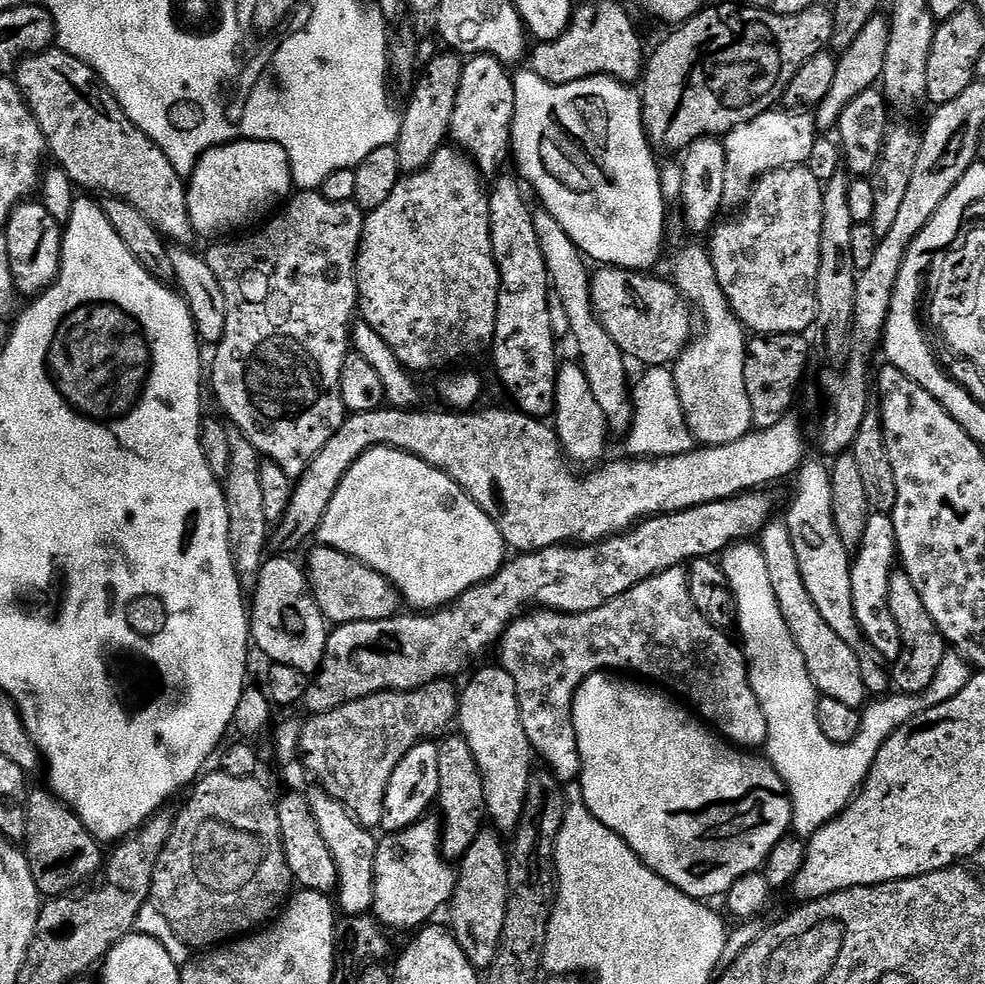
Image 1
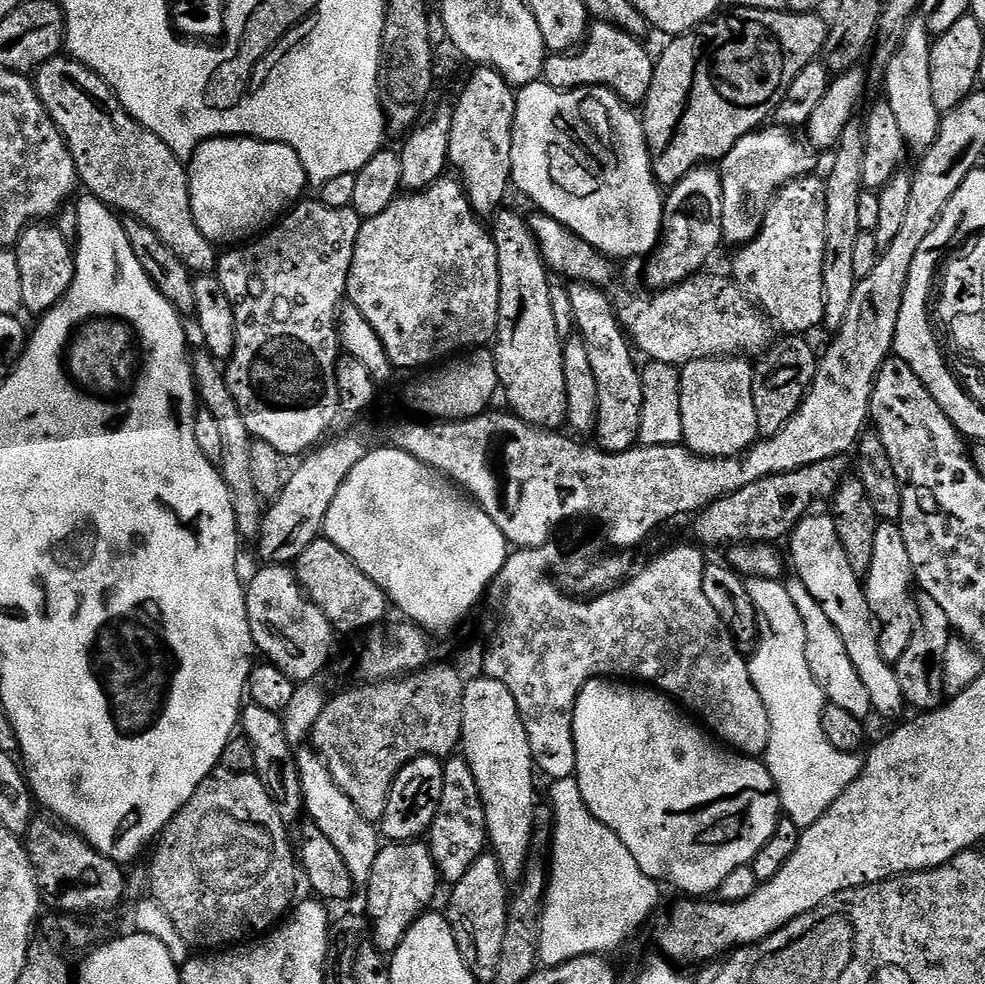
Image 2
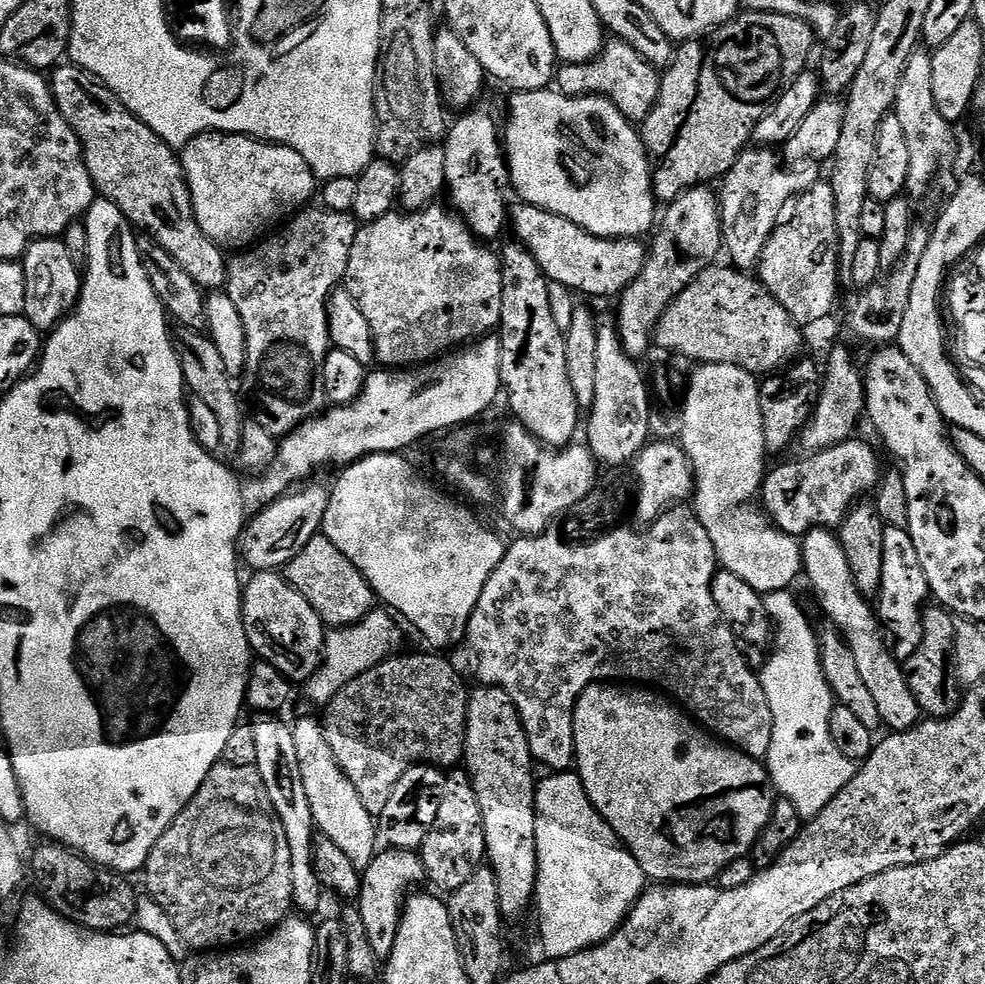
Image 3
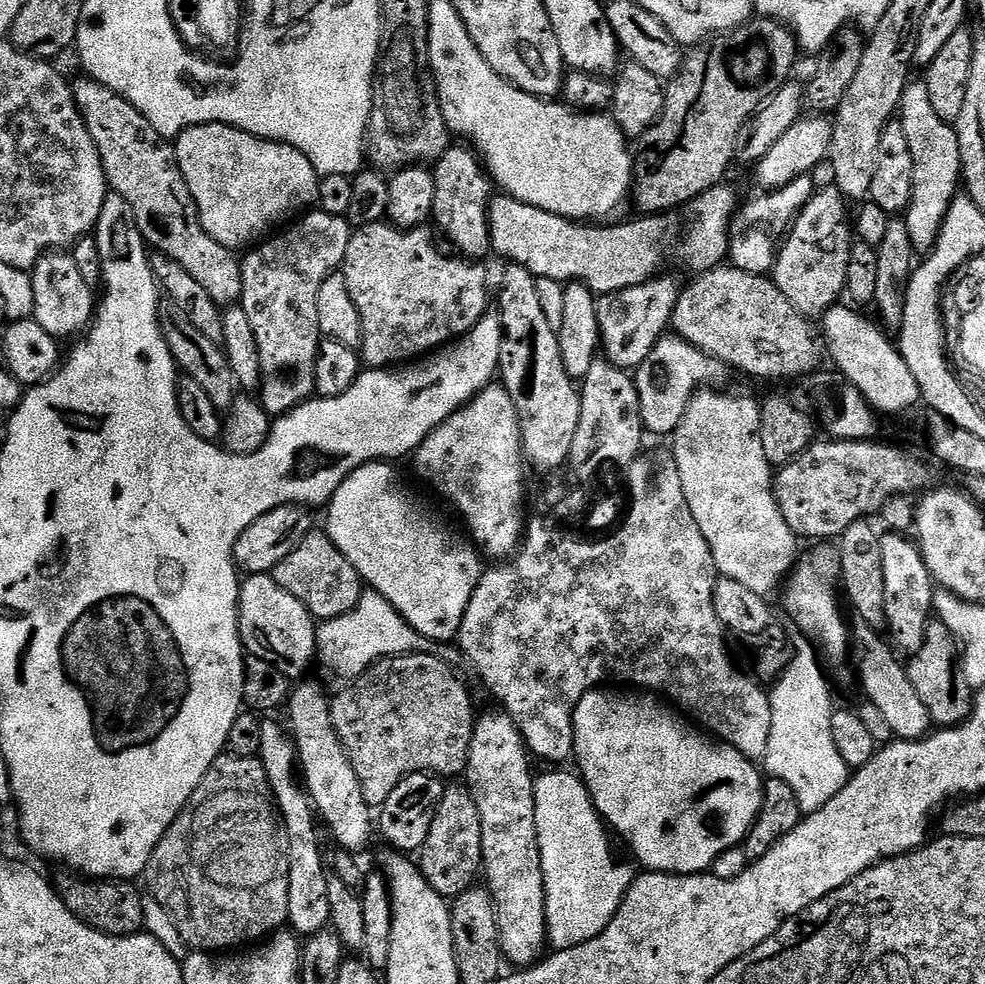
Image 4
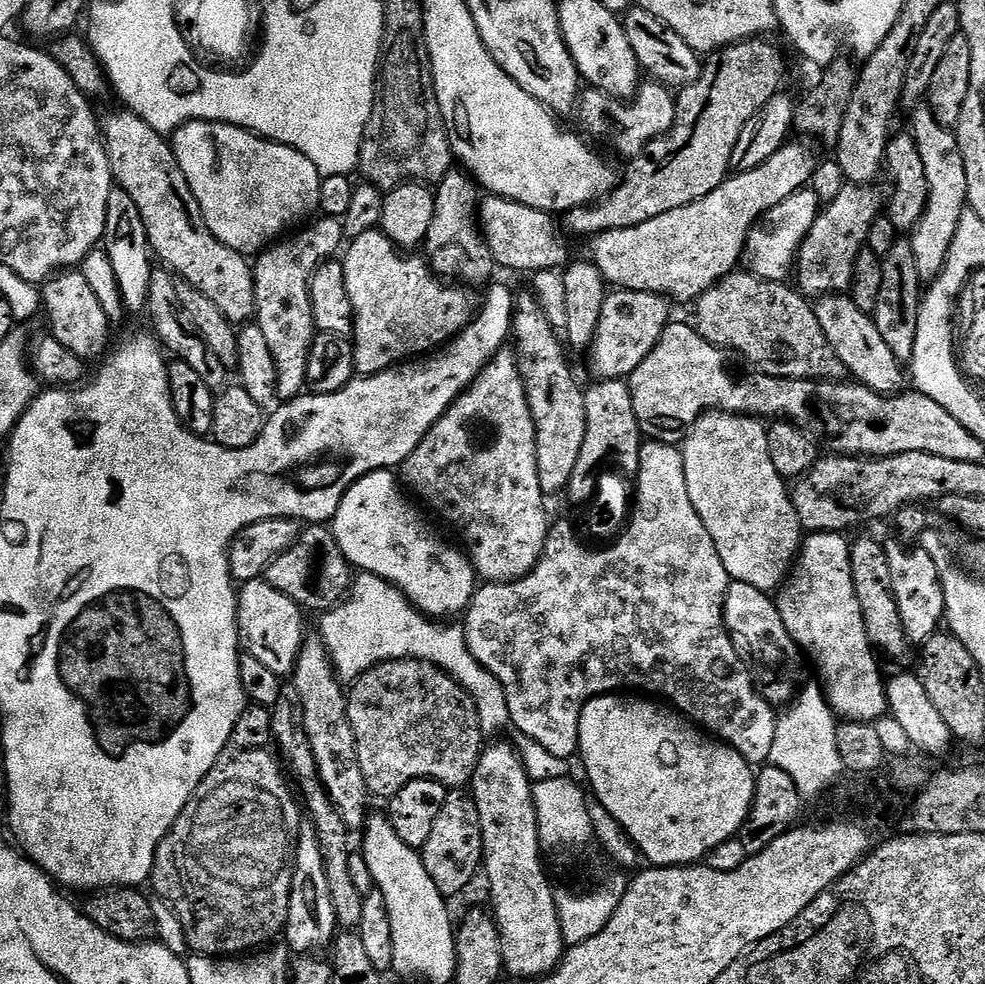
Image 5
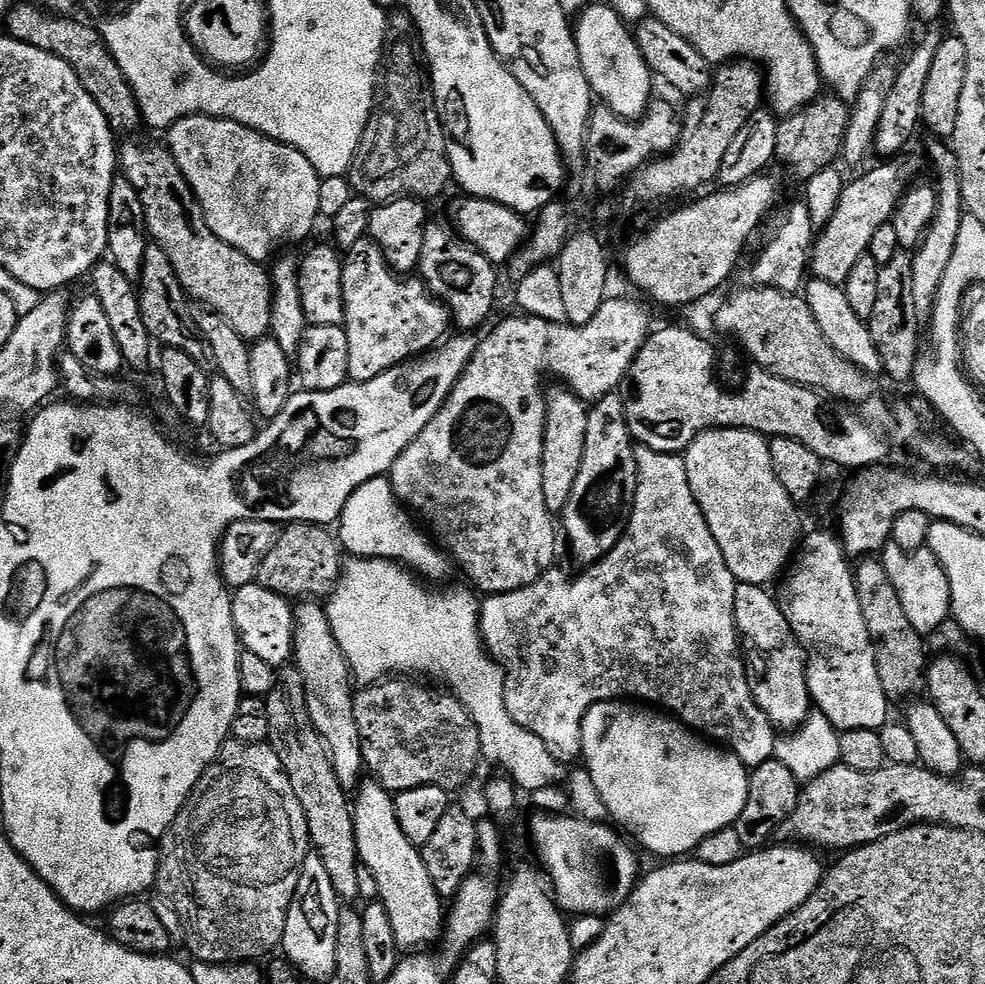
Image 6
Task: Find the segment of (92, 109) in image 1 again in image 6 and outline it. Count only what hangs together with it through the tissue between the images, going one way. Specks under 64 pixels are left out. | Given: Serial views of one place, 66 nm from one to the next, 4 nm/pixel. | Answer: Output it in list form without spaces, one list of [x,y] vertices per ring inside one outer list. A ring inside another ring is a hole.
[[[128,144],[119,149],[118,168],[123,179],[132,183],[134,190],[140,192],[144,207],[144,224],[146,232],[156,245],[166,250],[166,258],[174,266],[174,274],[178,274],[178,282],[184,287],[185,293],[197,305],[218,313],[242,338],[249,342],[263,340],[269,335],[272,327],[272,280],[263,263],[246,258],[234,246],[222,242],[212,233],[204,220],[204,211],[186,182],[182,170],[178,170],[178,162],[174,162],[172,153],[167,147],[155,148],[152,144]]]

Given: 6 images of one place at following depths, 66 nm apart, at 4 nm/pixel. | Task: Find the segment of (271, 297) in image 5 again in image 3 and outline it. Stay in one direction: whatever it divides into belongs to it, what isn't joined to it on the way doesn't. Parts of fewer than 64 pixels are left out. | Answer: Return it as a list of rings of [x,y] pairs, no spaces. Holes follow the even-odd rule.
[[[323,206],[311,208],[295,213],[279,230],[228,260],[226,291],[234,306],[238,306],[238,314],[242,314],[242,326],[246,330],[246,366],[242,380],[248,383],[248,392],[252,395],[260,424],[277,438],[287,436],[298,425],[320,415],[328,404],[324,380],[320,377],[326,354],[332,348],[328,300],[332,291],[341,287],[358,227],[349,213],[329,212]]]

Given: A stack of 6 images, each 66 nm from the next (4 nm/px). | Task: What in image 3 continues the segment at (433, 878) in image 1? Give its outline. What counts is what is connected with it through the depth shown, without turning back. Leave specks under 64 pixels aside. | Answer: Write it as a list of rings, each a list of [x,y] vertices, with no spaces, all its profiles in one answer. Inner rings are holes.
[[[388,848],[377,851],[368,868],[363,869],[360,878],[358,907],[362,922],[366,926],[366,938],[374,954],[381,962],[387,962],[394,950],[394,938],[398,938],[398,926],[410,889],[408,884],[424,884],[424,864],[415,851],[402,848]]]

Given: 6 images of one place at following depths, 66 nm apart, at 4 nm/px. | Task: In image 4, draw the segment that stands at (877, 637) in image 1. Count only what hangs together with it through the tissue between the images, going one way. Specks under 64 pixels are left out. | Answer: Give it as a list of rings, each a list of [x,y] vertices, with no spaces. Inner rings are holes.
[[[884,534],[880,541],[885,579],[886,632],[892,635],[890,640],[895,651],[900,654],[905,652],[905,657],[911,658],[918,650],[922,650],[926,630],[934,616],[932,600],[937,589],[919,547],[908,539],[904,534]]]

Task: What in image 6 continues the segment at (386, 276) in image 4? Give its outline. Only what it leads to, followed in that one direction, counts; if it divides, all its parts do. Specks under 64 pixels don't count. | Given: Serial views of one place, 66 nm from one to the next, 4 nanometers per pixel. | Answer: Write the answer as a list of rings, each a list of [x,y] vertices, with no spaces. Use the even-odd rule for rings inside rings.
[[[363,238],[346,252],[342,266],[342,298],[344,299],[343,330],[346,346],[350,350],[348,378],[351,383],[370,382],[386,370],[407,364],[413,358],[437,347],[445,339],[444,331],[450,328],[448,309],[431,295],[424,281],[419,278],[401,278],[388,267],[382,250],[373,240]]]

